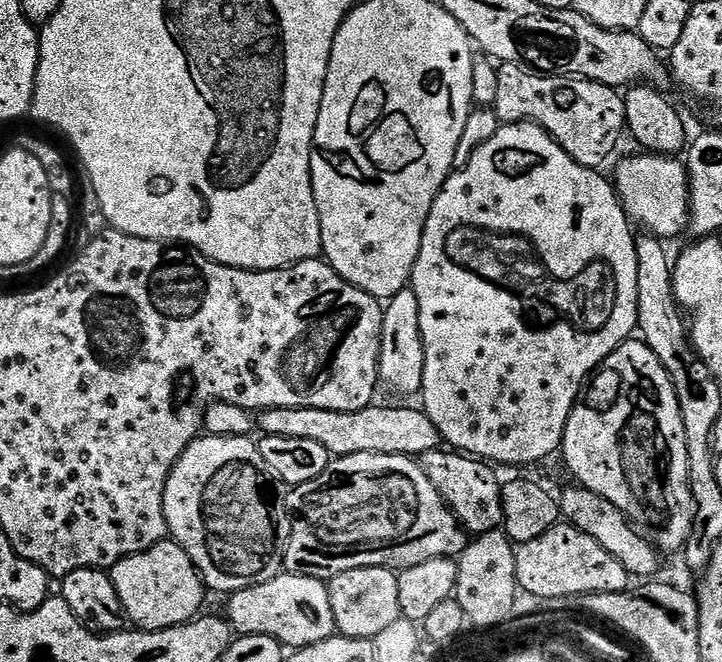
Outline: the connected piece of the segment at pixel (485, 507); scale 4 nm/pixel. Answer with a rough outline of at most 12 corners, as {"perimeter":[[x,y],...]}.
{"perimeter":[[443,447],[419,457],[469,534],[503,525],[491,463]]}

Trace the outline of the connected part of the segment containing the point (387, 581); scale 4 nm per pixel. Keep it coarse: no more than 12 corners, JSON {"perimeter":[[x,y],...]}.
{"perimeter":[[366,566],[327,581],[339,635],[375,641],[401,619],[398,575]]}

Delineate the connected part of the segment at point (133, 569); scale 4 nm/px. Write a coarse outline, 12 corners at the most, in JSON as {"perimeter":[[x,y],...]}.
{"perimeter":[[171,538],[112,565],[129,625],[201,615],[206,585]]}

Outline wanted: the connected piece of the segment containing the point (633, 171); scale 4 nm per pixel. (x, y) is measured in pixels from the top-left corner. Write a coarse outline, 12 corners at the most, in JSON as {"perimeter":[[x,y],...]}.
{"perimeter":[[672,154],[628,156],[614,187],[633,225],[689,227],[688,170]]}

